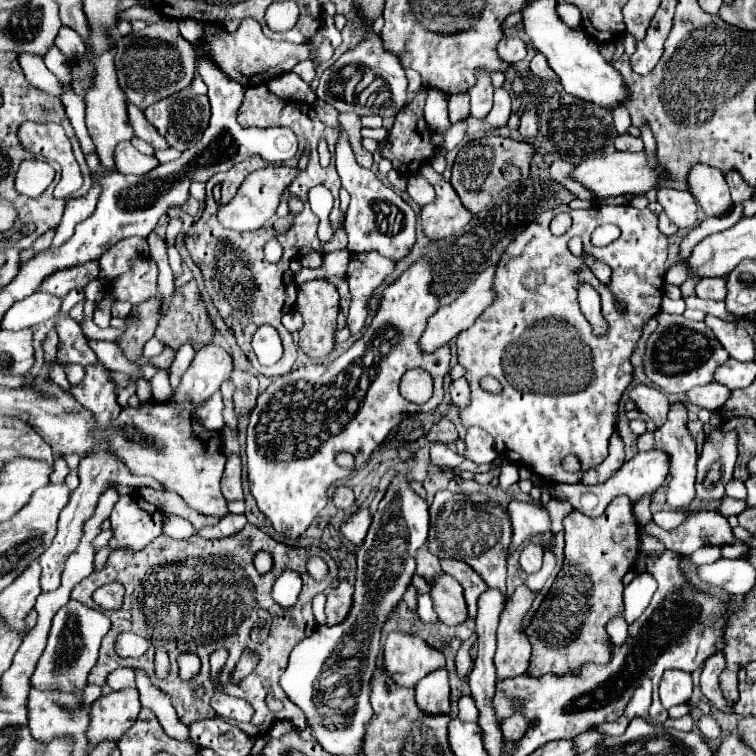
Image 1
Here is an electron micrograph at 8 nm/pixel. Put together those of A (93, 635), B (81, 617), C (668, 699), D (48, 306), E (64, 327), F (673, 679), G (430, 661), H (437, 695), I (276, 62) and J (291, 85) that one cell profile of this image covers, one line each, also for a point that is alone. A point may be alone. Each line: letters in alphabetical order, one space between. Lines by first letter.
A B
C F
D
E
G
H
I
J

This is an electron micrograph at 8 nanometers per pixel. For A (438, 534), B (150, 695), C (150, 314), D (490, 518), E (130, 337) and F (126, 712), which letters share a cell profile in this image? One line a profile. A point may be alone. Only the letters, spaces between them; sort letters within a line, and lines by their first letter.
A D
B
C E
F

